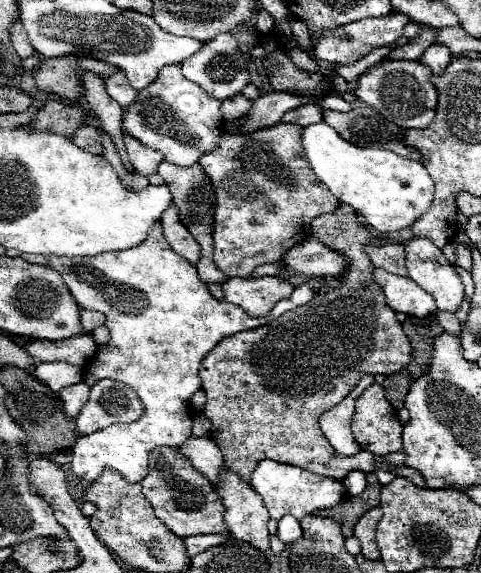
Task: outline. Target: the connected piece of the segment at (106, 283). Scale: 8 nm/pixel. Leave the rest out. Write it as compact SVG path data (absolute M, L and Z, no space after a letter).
M157 223L147 241L137 245L137 249L103 253L95 257L41 257L41 255L21 255L27 263L47 265L63 275L69 291L73 293L75 301L83 309L99 311L107 317L107 327L111 331L111 351L99 351L87 365L85 381L95 385L99 379L117 379L133 387L139 399L145 403L145 413L133 423L119 423L87 437L79 437L73 447L71 469L75 475L83 477L85 481L95 481L103 469L113 469L121 473L127 483L141 483L147 475L147 455L155 447L177 447L183 445L191 437L191 415L189 415L189 401L201 389L199 367L203 357L225 337L231 337L239 331L261 327L263 323L247 323L243 319L243 309L233 303L219 303L211 297L209 289L201 283L197 269L177 255L165 241L163 229Z

